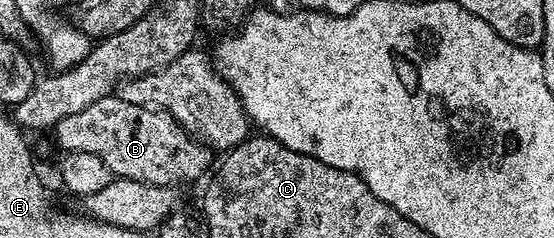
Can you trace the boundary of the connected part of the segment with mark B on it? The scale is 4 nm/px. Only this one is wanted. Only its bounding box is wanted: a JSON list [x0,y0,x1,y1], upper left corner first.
[54,93,214,187]

